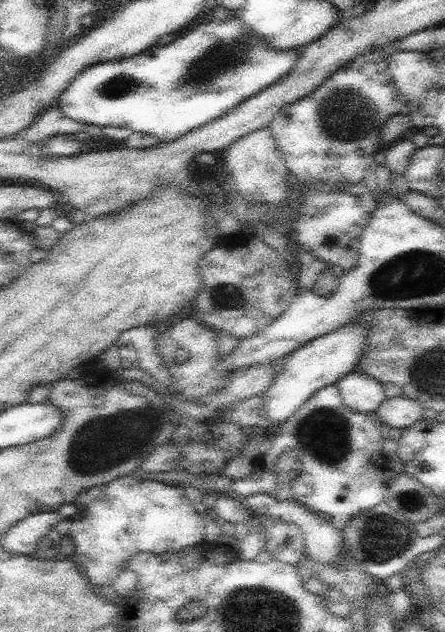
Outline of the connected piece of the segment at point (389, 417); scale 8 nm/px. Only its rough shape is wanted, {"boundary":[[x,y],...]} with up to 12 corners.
{"boundary":[[400,395],[377,411],[383,425],[404,429],[422,419],[424,405]]}

